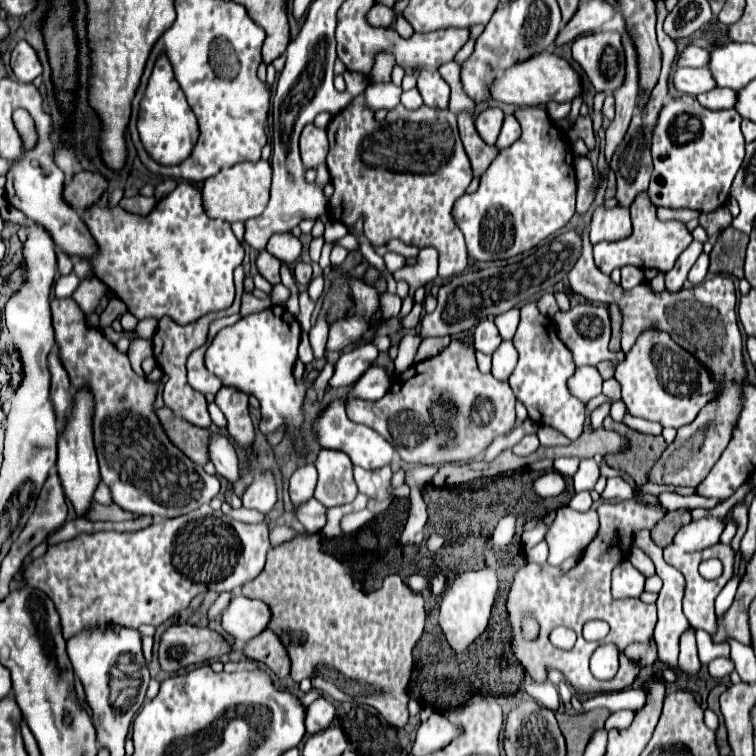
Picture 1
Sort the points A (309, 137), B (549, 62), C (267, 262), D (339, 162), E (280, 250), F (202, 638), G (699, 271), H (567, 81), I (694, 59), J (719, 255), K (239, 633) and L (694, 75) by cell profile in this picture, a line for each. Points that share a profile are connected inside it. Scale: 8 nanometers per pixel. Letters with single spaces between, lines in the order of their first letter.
A
B H
C
D
E
F
G
I
J
K
L

